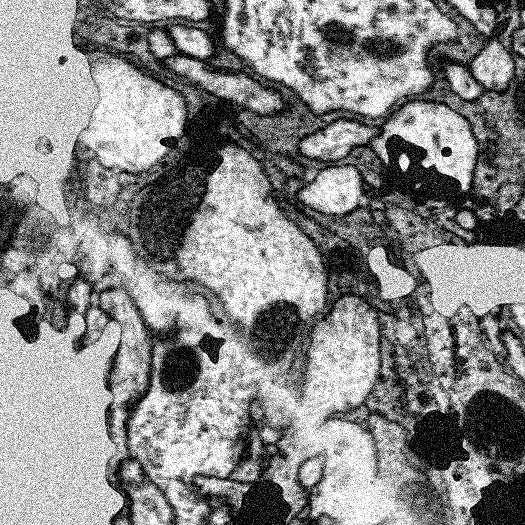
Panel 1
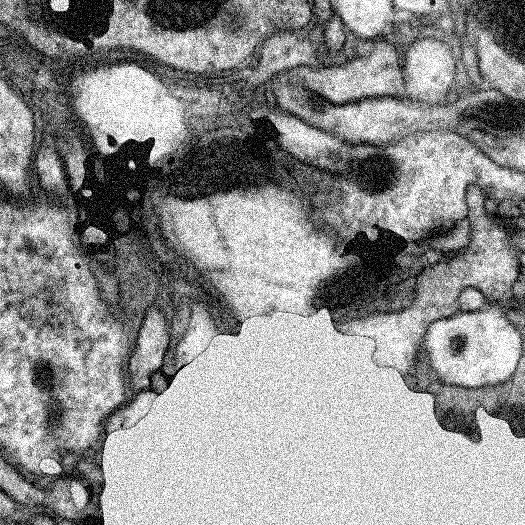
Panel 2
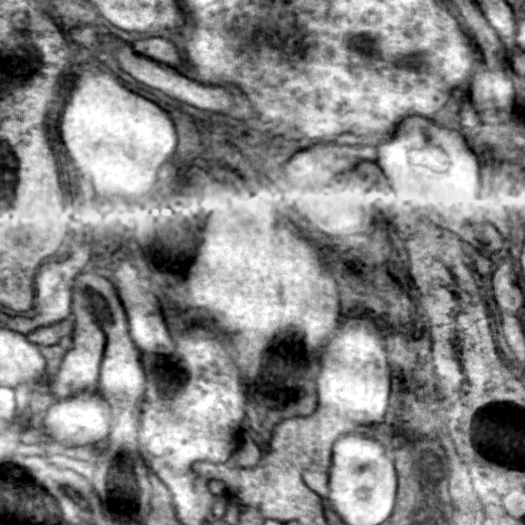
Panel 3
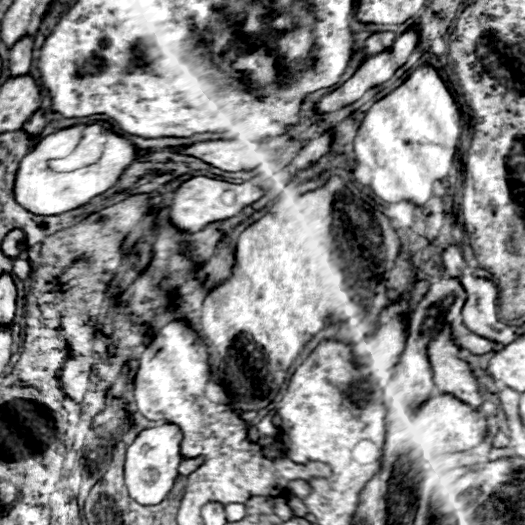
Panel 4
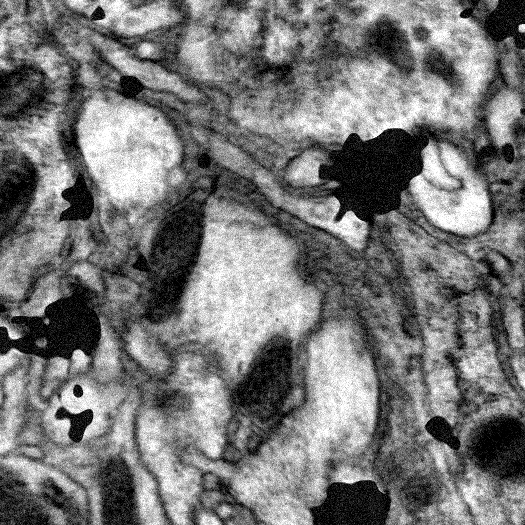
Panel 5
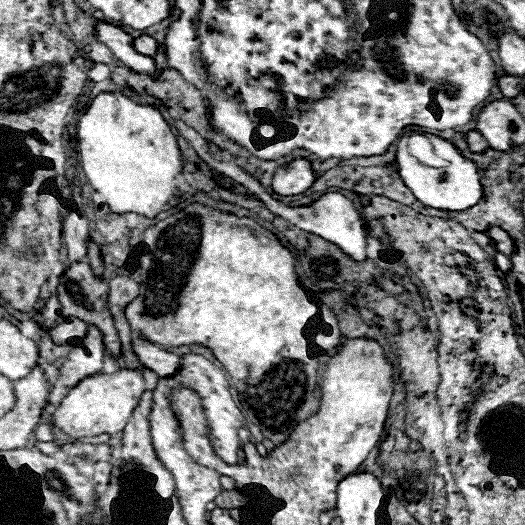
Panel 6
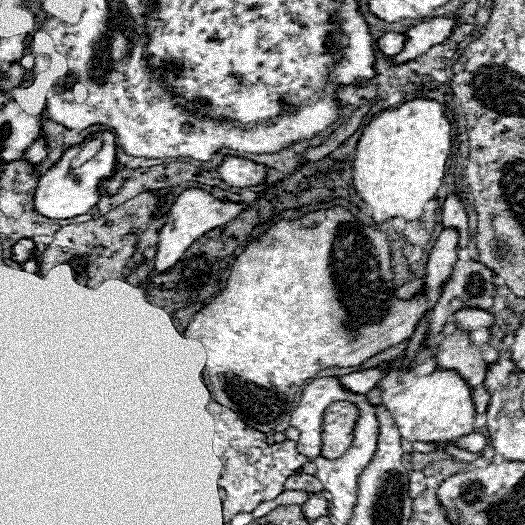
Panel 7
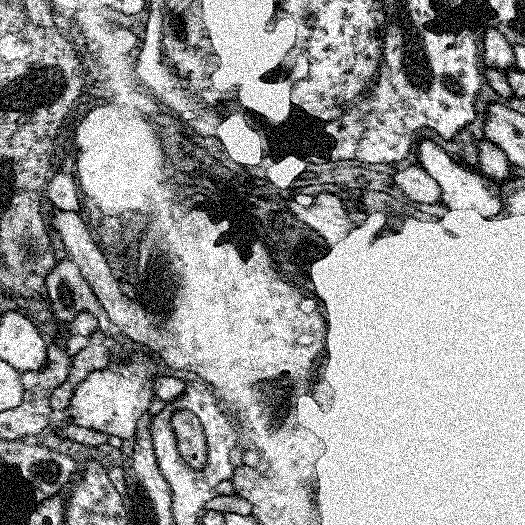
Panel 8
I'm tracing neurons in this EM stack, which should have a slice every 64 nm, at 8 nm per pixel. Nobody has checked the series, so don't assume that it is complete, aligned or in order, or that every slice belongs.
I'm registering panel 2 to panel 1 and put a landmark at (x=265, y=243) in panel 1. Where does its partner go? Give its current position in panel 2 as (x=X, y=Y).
(x=245, y=275)

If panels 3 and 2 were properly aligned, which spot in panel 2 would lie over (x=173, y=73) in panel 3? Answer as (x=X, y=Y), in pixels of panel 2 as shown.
(x=69, y=176)

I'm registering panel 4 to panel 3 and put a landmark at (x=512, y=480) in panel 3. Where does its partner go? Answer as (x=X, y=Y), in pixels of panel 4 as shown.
(x=21, y=472)

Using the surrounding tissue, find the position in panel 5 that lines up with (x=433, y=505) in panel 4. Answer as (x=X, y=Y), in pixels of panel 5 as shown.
(x=86, y=513)

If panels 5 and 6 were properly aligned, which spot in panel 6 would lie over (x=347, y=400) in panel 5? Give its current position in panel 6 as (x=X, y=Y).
(x=359, y=408)

